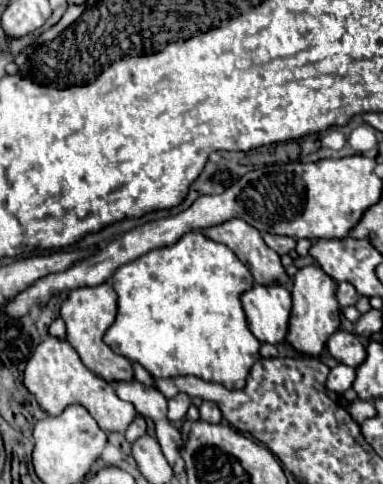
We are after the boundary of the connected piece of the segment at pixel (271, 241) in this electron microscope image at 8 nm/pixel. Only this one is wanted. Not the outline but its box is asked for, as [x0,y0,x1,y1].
[263,234,295,256]

